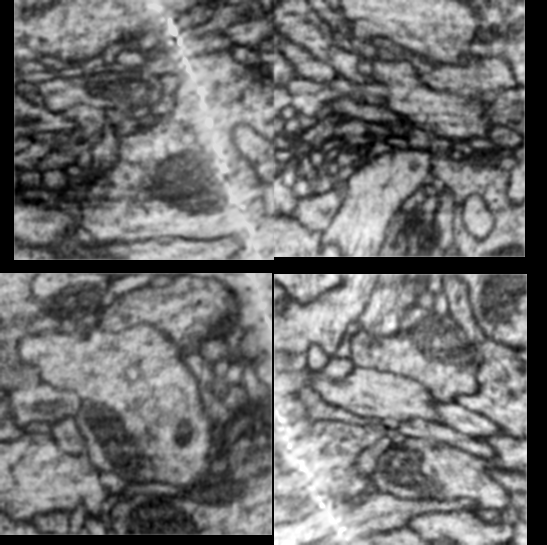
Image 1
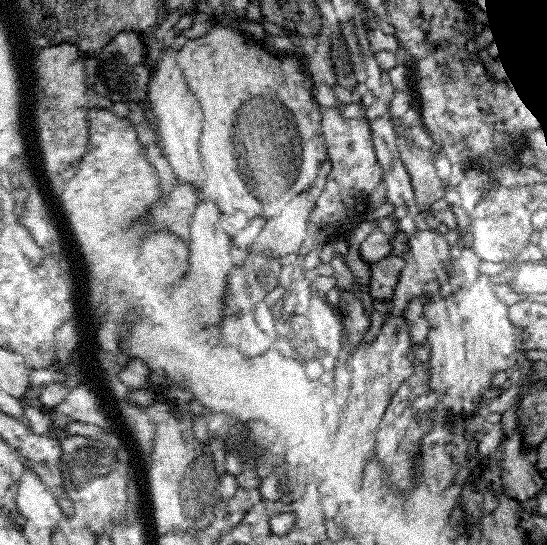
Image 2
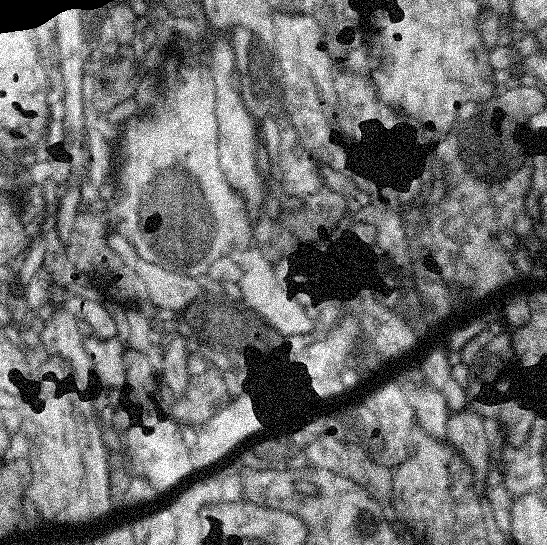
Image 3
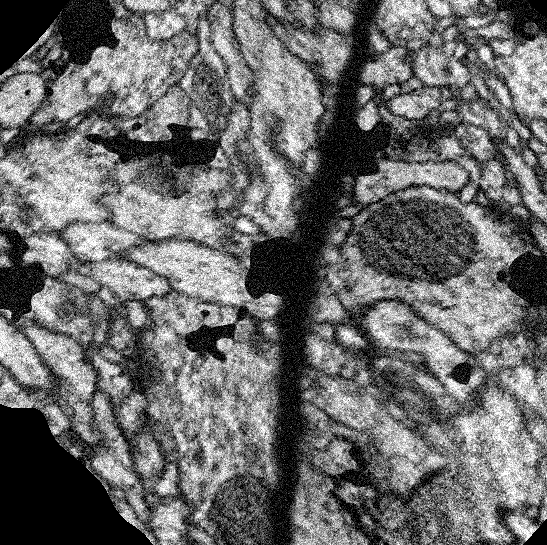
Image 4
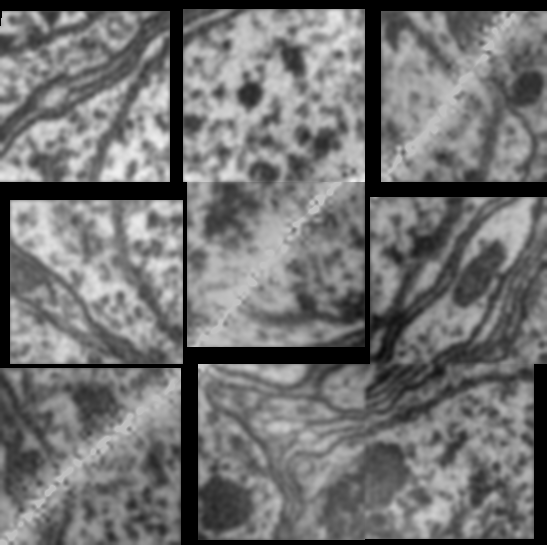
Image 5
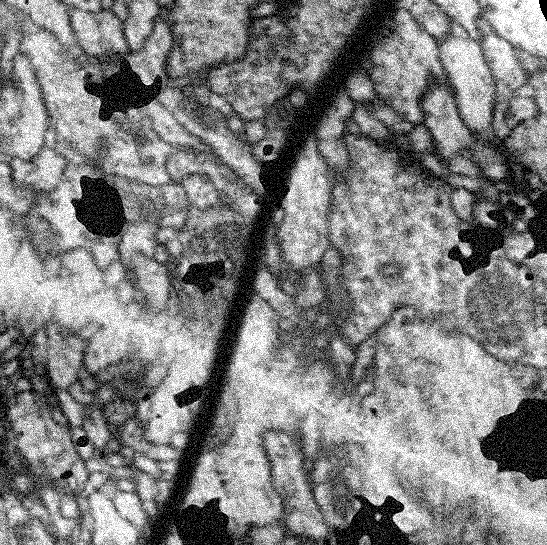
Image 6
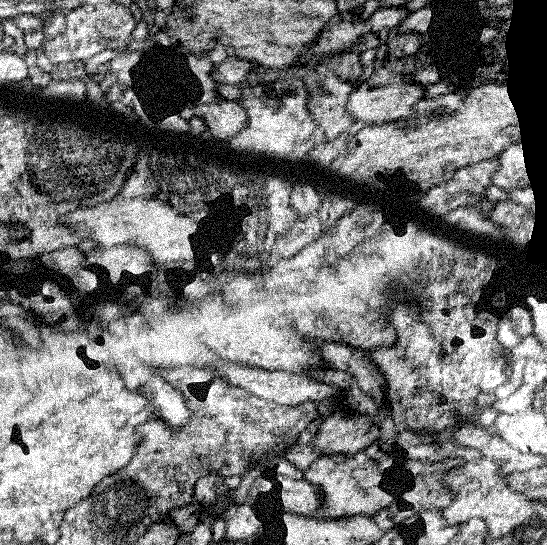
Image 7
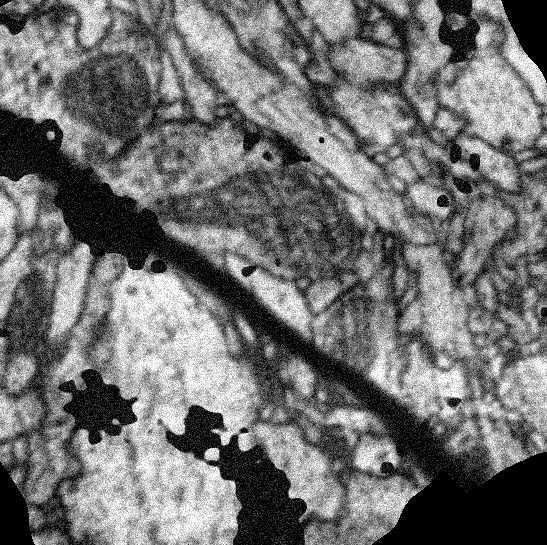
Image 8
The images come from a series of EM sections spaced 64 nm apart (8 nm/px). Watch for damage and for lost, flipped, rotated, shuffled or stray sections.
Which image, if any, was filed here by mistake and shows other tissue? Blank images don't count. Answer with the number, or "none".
5

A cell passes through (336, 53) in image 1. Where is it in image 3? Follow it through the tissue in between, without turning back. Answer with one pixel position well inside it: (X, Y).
(61, 335)

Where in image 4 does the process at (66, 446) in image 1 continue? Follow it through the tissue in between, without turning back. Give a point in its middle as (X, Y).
(350, 493)

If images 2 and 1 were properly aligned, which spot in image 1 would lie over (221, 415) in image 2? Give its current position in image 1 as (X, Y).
(373, 295)

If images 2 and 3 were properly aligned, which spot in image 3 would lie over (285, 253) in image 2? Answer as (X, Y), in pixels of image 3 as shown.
(188, 315)

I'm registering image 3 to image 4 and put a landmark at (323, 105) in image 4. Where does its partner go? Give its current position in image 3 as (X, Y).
(202, 422)

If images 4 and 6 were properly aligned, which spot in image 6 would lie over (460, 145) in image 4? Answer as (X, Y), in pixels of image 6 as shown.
(130, 405)

